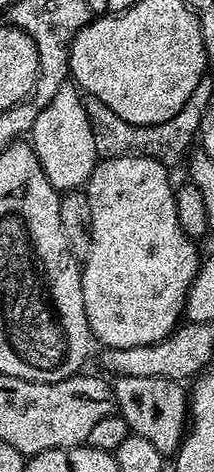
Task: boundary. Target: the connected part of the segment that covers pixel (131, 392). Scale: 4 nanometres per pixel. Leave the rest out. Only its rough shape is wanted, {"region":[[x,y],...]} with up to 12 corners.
{"region":[[117,377],[131,433],[177,453],[188,392],[168,378]]}

